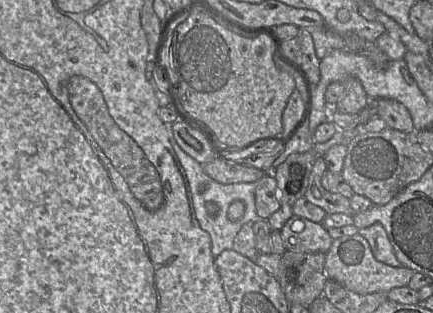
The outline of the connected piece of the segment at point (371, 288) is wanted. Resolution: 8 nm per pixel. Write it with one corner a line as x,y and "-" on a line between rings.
359,234
333,240
330,249
325,253
324,271
329,280
358,294
387,293
393,288
408,286
415,273
410,268
393,267
377,261
368,241

